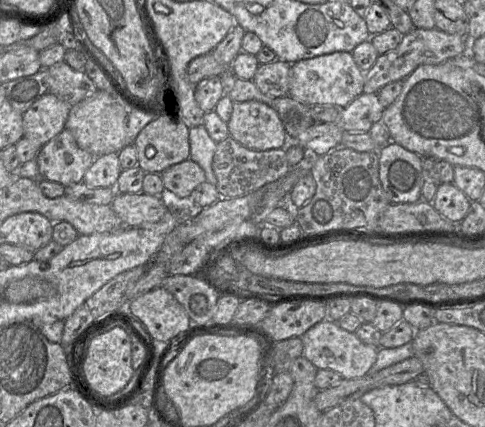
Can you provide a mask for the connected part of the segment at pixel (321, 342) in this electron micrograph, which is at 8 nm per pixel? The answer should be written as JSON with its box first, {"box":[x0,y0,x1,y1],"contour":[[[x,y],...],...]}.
{"box":[301,318,378,379],"contour":[[[327,318],[305,332],[301,337],[303,356],[317,369],[329,369],[341,374],[344,379],[355,379],[365,376],[378,356],[378,348],[363,343],[355,333],[341,328],[337,321]]]}

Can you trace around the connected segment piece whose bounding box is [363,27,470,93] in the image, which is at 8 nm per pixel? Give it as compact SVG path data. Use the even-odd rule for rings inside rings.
M414 28L402 36L398 46L379 55L372 68L365 72L363 93L378 93L386 84L404 81L420 65L436 65L469 51L467 35L449 34L437 28Z

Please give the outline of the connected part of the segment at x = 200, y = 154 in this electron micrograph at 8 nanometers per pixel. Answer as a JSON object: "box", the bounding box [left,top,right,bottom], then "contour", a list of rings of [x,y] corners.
{"box":[189,125,217,185],"contour":[[[204,125],[189,129],[190,158],[205,172],[206,181],[217,185],[212,162],[217,149],[217,143],[211,139]]]}

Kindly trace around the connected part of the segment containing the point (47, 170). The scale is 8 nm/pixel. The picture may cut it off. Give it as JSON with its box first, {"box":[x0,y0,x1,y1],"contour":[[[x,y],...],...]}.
{"box":[35,128,95,187],"contour":[[[64,128],[40,148],[35,159],[41,179],[68,187],[83,182],[95,158],[80,148],[72,133]]]}

